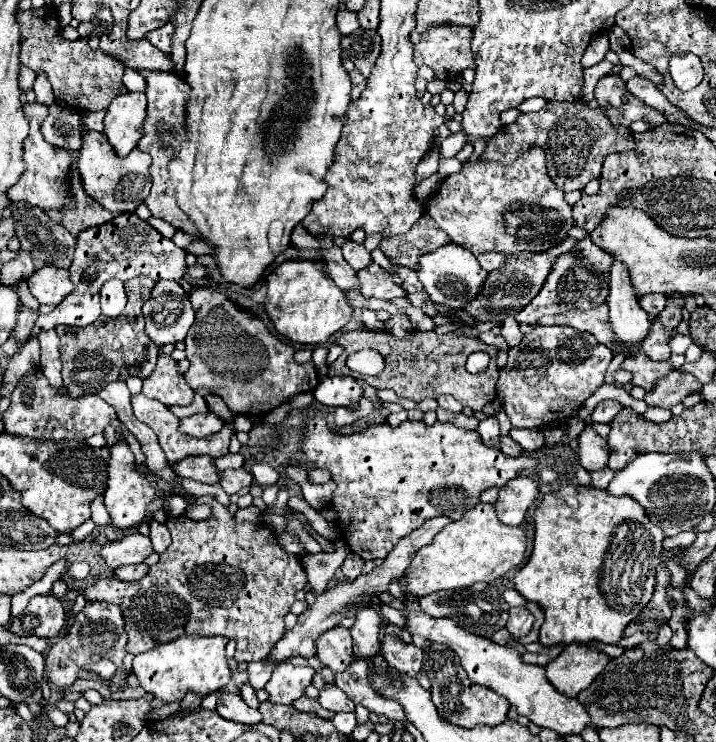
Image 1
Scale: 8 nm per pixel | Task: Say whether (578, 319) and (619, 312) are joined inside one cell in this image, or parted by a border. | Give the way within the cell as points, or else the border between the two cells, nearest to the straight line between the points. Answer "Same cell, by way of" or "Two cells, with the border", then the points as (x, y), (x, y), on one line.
Two cells, with the border (606, 302), (609, 307), (610, 323), (612, 324), (614, 333), (616, 333), (617, 338), (620, 339), (620, 341), (625, 345), (624, 350)

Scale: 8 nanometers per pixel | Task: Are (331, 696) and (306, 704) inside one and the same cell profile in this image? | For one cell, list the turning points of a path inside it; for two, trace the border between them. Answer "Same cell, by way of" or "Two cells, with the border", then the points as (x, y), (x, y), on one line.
Two cells, with the border (317, 699), (318, 703), (320, 703), (320, 705), (324, 707), (324, 709), (329, 709), (330, 711), (333, 711), (335, 714)

